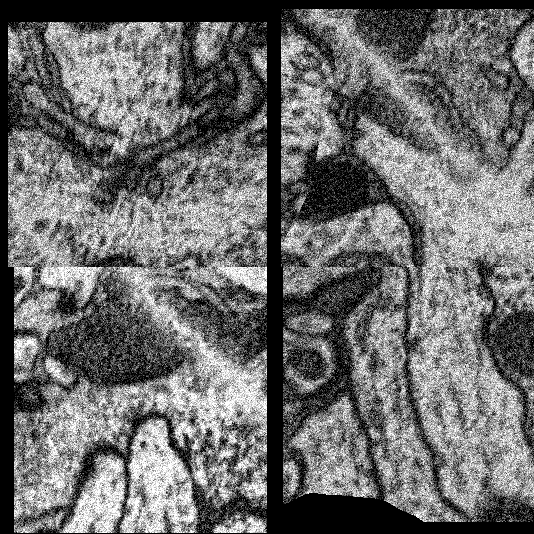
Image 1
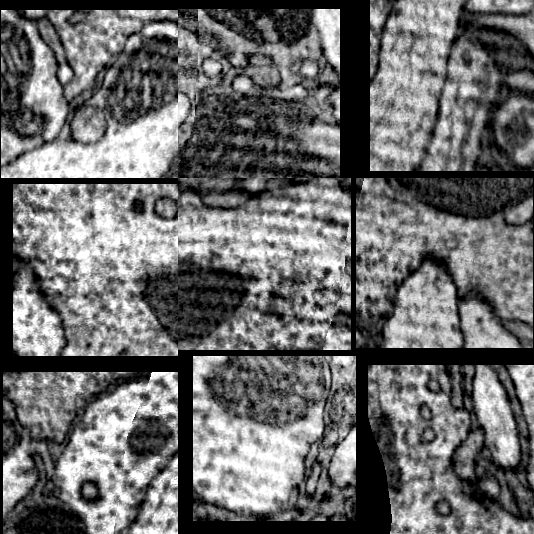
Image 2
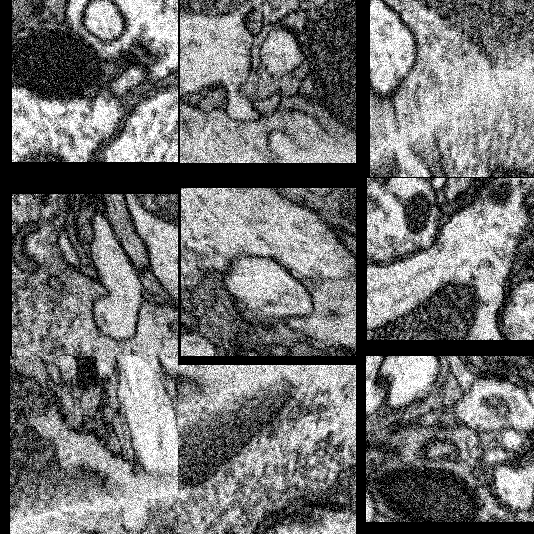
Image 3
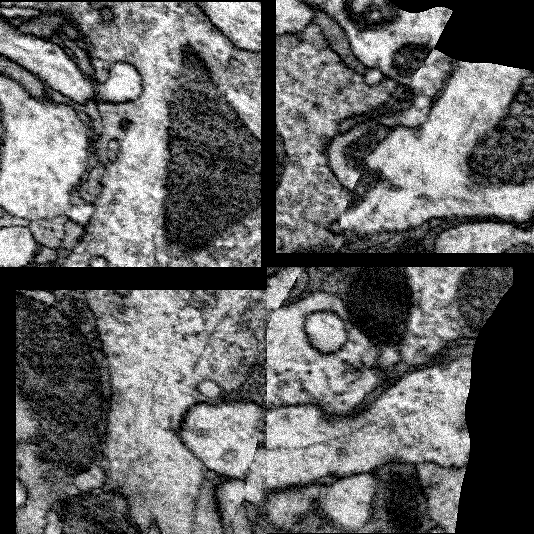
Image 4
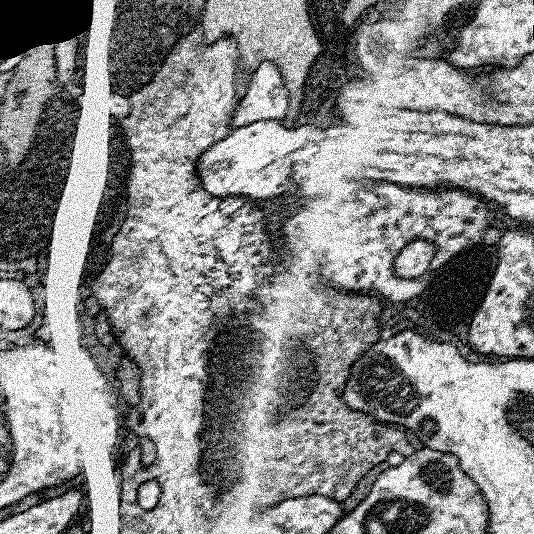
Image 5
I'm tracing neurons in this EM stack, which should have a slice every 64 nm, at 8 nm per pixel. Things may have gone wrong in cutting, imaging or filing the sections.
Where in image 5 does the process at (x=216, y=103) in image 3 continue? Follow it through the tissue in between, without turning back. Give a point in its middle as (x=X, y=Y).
(x=130, y=380)

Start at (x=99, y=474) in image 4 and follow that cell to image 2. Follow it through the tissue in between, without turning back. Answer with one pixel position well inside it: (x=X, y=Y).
(x=520, y=215)

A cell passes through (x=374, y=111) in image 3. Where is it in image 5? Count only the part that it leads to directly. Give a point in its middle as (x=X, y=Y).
(x=359, y=493)

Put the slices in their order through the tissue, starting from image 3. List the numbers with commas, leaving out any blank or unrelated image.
3, 4, 5, 2, 1

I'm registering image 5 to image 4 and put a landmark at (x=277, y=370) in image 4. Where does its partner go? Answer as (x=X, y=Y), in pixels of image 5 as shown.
(x=362, y=214)

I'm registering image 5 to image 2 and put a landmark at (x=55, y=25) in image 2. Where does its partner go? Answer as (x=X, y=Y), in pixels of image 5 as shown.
(x=353, y=486)

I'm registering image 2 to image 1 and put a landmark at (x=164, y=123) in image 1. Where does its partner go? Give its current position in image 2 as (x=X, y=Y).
(x=531, y=494)

